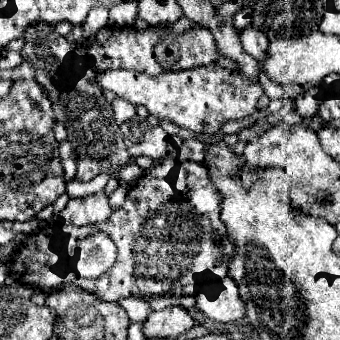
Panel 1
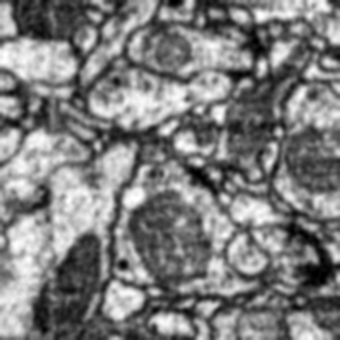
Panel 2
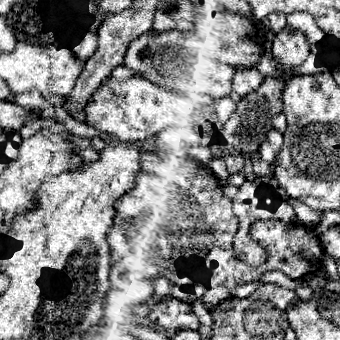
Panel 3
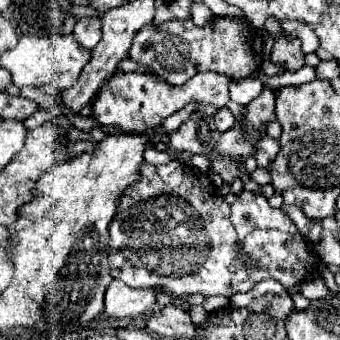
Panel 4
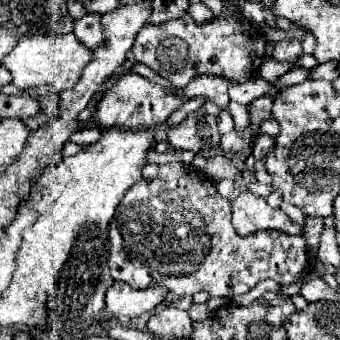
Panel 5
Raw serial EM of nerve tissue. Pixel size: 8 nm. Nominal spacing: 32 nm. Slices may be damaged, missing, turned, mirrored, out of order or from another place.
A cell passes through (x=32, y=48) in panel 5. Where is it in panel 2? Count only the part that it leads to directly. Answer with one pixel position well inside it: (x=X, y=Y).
(x=31, y=59)

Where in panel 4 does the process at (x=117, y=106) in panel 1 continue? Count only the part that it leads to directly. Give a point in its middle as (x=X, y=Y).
(x=225, y=121)

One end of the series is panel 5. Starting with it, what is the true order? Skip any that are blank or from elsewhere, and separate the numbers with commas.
5, 4, 3, 2, 1

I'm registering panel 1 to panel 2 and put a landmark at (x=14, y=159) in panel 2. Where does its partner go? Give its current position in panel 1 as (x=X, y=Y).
(x=325, y=159)

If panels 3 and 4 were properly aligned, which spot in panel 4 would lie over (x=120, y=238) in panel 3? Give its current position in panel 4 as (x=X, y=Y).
(x=121, y=229)

